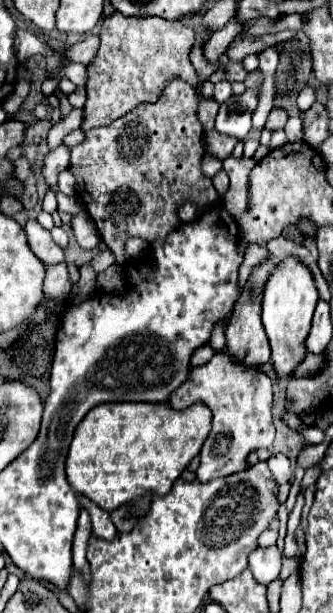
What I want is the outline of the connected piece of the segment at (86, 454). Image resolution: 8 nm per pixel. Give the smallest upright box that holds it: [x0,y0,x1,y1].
[65,403,211,511]

